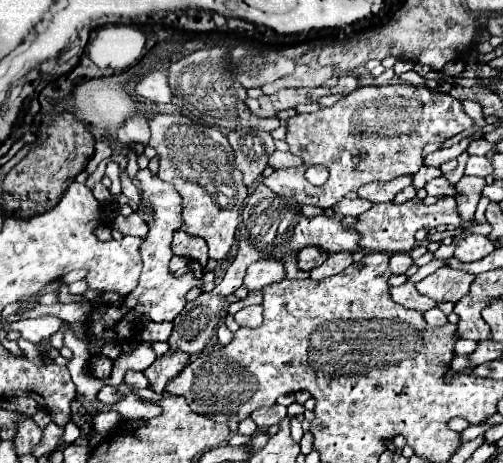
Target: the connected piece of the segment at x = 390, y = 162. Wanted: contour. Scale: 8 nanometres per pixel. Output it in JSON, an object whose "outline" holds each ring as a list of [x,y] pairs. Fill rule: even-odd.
{"outline":[[[403,82],[357,88],[331,108],[321,108],[313,114],[295,114],[287,120],[289,150],[301,156],[303,164],[299,168],[275,170],[269,178],[263,178],[263,184],[275,194],[325,210],[337,204],[347,192],[357,192],[363,184],[417,174],[425,164],[425,144],[445,142],[471,128],[471,124],[473,120],[465,114],[461,102],[437,90]],[[313,164],[329,168],[331,176],[325,186],[307,182],[305,170]]]}

